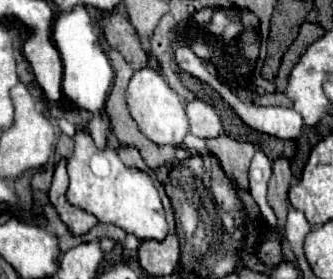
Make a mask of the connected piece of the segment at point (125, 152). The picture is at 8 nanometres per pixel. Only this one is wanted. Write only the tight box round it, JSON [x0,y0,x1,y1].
[119,146,149,172]

